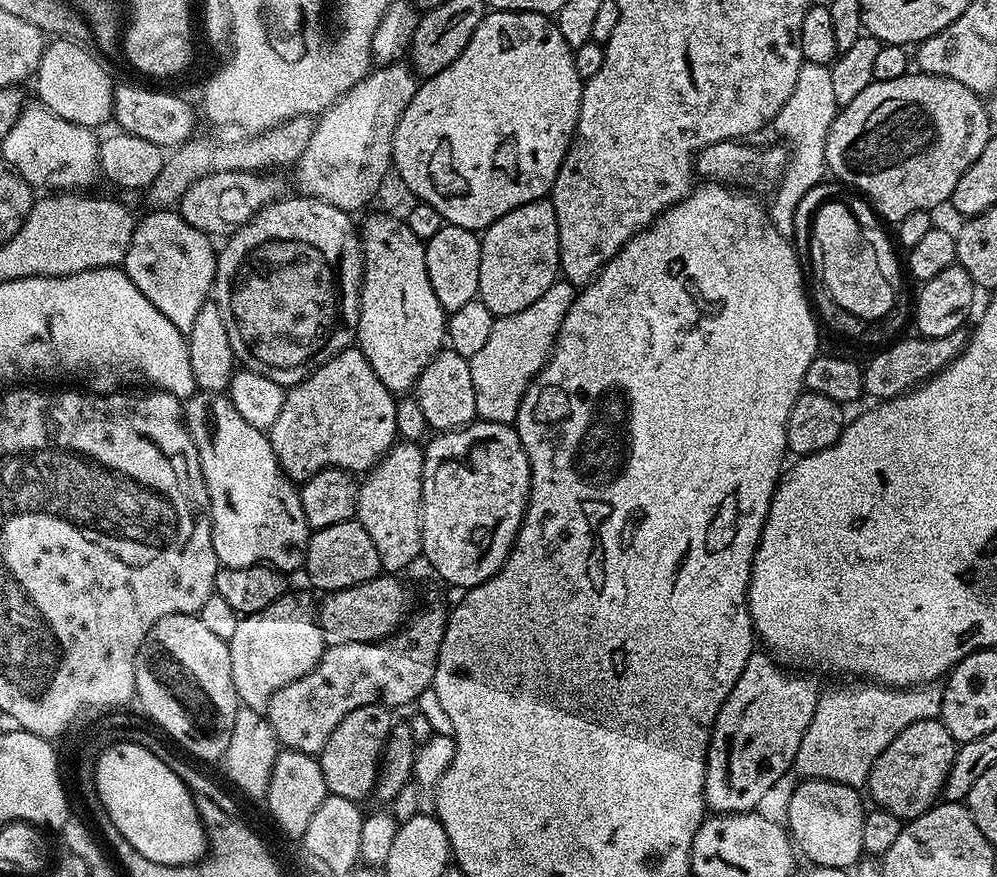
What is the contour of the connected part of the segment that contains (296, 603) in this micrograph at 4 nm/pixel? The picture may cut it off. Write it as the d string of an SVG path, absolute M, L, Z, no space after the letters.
M279 596L266 610L249 616L240 616L238 630L230 638L230 674L234 674L234 690L241 705L263 713L268 699L282 686L301 680L322 658L325 650L324 635L320 629L318 608L308 596Z

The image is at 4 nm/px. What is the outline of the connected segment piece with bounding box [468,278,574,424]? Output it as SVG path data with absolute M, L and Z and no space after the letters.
M557 278L550 290L546 290L542 298L530 302L526 310L496 317L490 339L468 362L470 378L474 378L474 402L479 419L499 424L512 424L515 421L524 392L552 355L556 335L562 326L562 318L566 318L566 310L570 310L573 295L573 285L563 278Z

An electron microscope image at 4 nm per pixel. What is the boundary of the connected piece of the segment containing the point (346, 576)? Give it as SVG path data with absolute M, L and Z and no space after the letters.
M353 518L334 526L317 528L309 535L302 572L303 575L308 575L308 580L314 587L321 588L321 593L327 594L373 580L375 576L381 575L382 569L378 550L374 550L374 541Z

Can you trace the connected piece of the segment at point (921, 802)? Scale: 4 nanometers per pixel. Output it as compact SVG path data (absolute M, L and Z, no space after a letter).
M939 718L919 720L906 726L906 730L878 754L870 770L866 792L872 795L871 803L905 822L929 812L941 799L957 747L958 742Z

